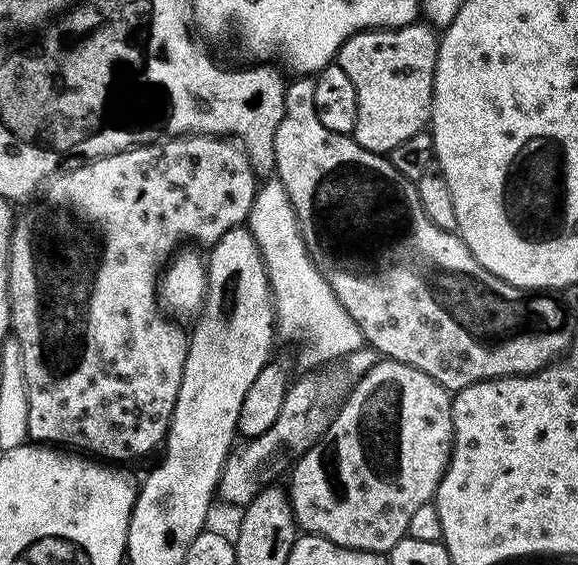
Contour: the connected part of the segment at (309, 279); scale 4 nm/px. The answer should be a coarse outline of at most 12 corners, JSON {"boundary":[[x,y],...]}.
{"boundary":[[275,177],[247,220],[277,333],[305,339],[306,368],[366,346],[310,261]]}

